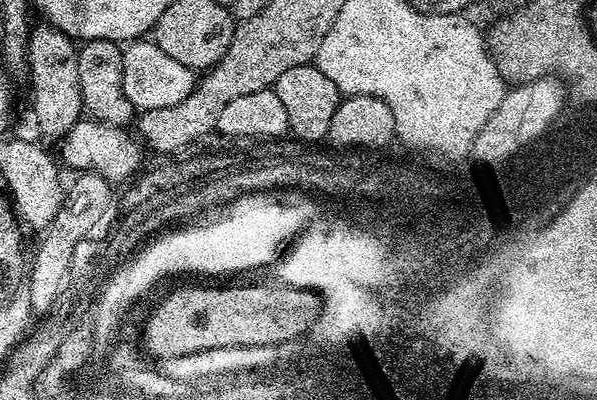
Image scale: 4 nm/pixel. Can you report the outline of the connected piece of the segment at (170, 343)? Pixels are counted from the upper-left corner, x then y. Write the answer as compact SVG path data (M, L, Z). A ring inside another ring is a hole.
M185 286L185 288L177 288L153 313L149 316L149 321L145 324L145 344L143 343L143 348L150 357L156 358L157 360L163 359L175 359L179 355L188 355L189 348L194 348L194 350L200 351L202 349L201 344L228 344L233 343L233 341L270 341L270 340L281 340L281 336L277 336L277 332L297 332L301 325L305 324L306 320L309 320L309 316L318 310L319 305L316 299L309 294L308 289L303 289L301 291L291 291L291 292L265 292L265 288L253 288L249 292L221 292L215 286L210 286L205 292L197 292L192 288L192 286Z

